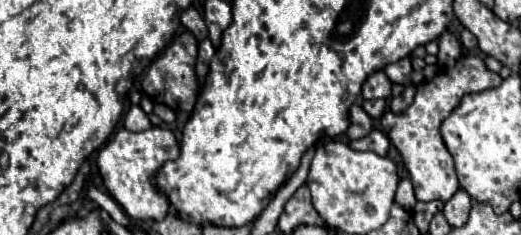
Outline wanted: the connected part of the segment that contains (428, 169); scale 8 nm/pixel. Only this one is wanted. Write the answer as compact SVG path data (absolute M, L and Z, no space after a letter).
M462 56L452 68L440 70L432 80L418 86L418 92L414 96L414 102L408 106L408 110L396 114L392 110L386 110L380 118L382 130L388 134L390 142L398 148L408 172L410 180L414 184L414 192L418 200L450 200L458 190L458 178L454 172L454 160L448 152L442 136L440 136L440 124L448 114L462 102L462 98L468 92L484 92L488 88L498 88L502 84L500 74L486 68L484 60L478 56Z

